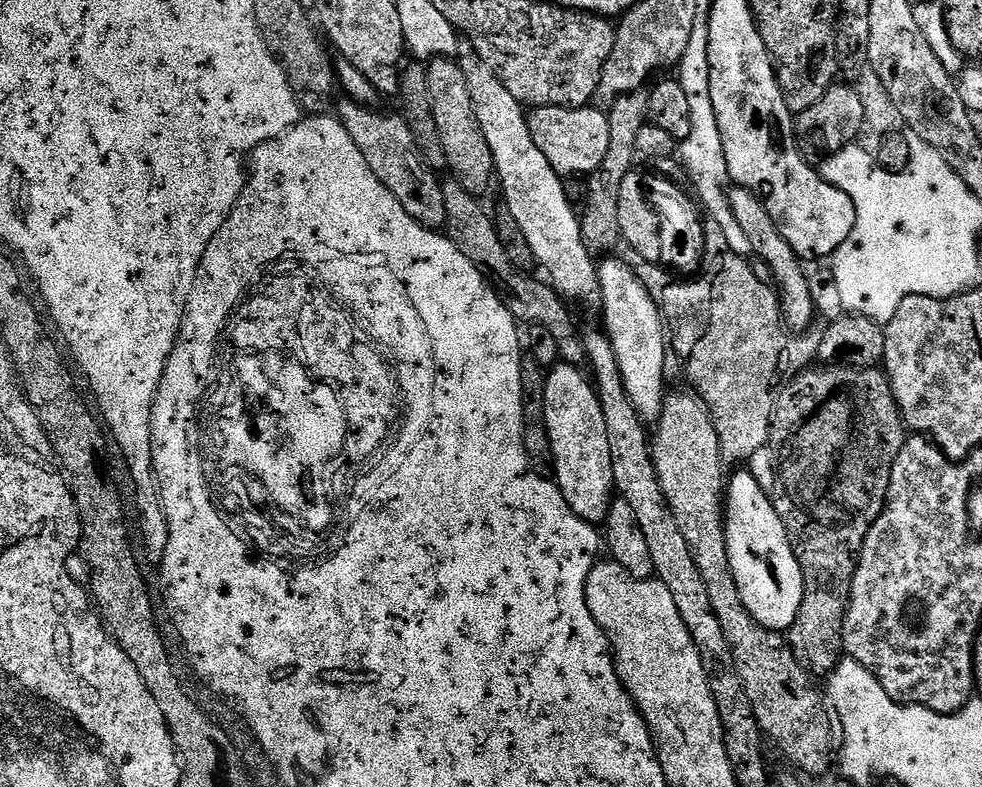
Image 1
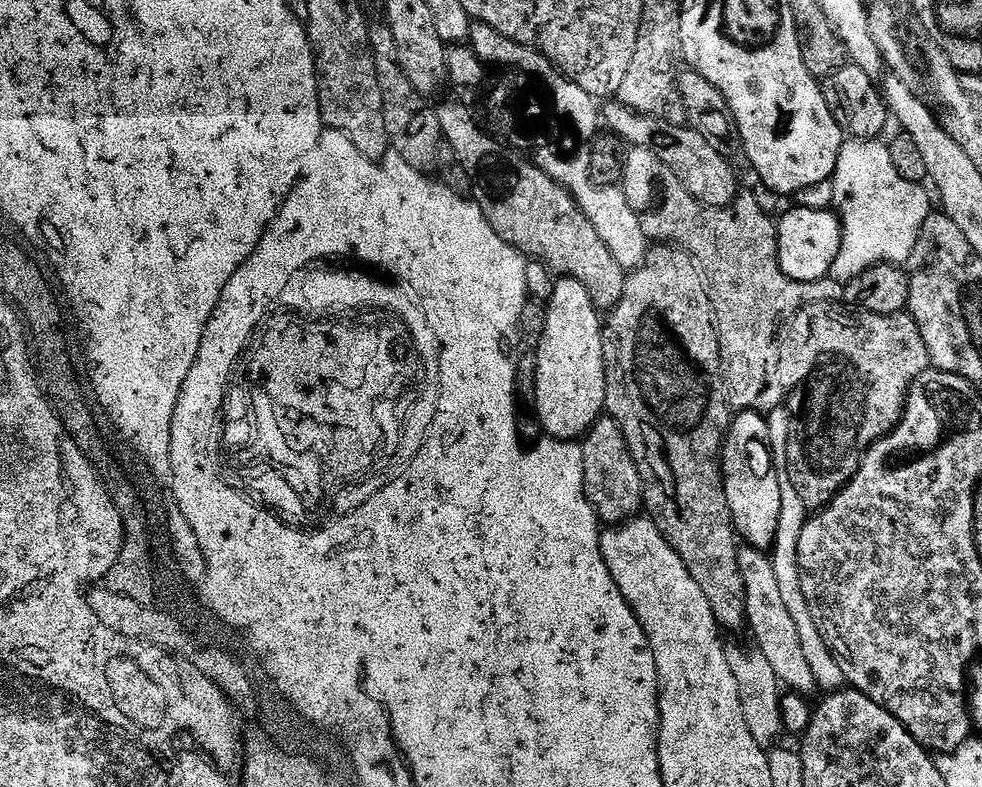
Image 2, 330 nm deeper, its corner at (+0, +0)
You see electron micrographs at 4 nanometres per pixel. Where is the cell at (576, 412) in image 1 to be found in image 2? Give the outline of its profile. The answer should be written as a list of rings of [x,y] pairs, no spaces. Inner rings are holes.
[[[569,278],[556,282],[544,334],[536,348],[536,412],[551,439],[572,442],[600,420],[610,379],[605,372],[602,316],[586,286]]]

